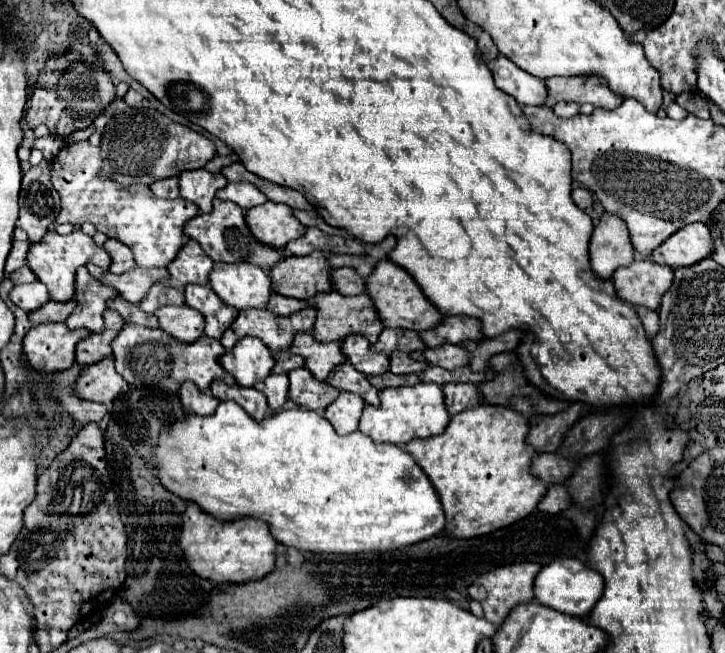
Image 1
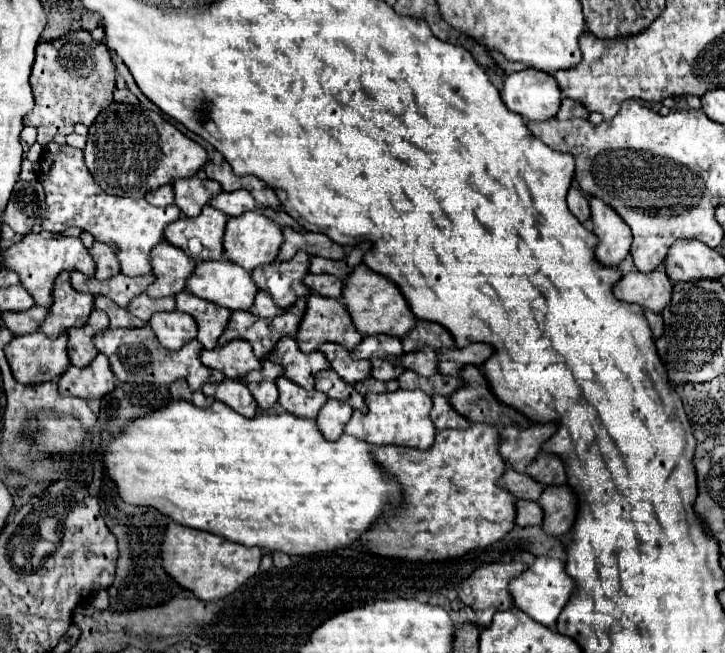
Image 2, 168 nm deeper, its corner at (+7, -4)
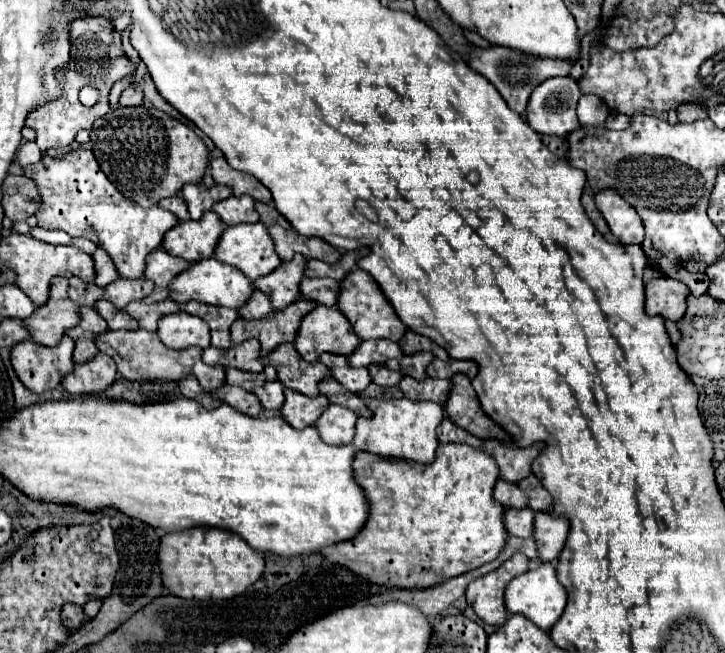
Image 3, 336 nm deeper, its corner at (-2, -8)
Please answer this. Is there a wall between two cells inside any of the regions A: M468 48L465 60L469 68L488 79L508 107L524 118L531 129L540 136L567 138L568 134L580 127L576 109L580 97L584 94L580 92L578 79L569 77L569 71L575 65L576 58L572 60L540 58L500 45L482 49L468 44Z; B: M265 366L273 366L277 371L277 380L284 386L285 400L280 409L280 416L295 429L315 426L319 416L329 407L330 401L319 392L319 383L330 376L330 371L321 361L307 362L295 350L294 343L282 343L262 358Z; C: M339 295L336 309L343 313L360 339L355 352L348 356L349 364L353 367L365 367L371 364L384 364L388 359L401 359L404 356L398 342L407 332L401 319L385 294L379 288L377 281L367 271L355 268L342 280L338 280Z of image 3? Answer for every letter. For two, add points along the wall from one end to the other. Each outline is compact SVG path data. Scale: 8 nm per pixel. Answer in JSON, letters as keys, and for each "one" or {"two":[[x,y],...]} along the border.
{"A":{"two":[[568,76],[552,76],[541,82],[530,93],[525,107],[525,118]]},"B":{"two":[[284,388],[288,387],[308,396],[320,394]]},"C":{"two":[[360,341],[386,338],[397,342]]}}

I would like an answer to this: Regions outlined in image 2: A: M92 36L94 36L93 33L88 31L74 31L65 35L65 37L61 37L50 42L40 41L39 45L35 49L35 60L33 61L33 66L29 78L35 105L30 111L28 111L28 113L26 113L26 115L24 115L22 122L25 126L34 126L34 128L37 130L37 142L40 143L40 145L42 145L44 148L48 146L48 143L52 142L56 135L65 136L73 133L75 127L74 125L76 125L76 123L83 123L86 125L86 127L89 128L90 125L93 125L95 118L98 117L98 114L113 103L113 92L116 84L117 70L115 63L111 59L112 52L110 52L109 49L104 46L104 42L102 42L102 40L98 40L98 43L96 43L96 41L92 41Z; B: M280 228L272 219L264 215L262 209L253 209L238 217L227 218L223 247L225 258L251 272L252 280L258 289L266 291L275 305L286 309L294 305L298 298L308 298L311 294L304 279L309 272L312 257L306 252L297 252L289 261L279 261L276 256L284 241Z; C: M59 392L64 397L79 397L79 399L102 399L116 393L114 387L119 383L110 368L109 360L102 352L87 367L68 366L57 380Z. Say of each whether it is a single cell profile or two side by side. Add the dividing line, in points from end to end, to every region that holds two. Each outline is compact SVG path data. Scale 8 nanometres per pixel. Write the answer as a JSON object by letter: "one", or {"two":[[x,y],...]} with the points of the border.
{"A":"one","B":{"two":[[276,257],[270,262],[259,264],[250,271]]},"C":"one"}

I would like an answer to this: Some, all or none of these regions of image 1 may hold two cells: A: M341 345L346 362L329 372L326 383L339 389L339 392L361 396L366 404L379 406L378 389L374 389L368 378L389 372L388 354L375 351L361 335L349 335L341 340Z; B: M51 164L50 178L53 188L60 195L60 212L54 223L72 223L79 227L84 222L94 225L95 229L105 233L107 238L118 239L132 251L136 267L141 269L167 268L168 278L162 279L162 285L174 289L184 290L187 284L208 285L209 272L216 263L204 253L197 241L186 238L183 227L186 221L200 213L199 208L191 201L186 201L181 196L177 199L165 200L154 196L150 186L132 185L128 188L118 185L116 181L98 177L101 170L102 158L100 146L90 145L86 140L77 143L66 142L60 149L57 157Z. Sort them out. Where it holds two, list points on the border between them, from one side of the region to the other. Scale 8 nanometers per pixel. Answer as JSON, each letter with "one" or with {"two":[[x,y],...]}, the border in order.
{"A":{"two":[[346,362],[357,369],[368,377]]},"B":{"two":[[188,239],[168,263],[167,267]]}}

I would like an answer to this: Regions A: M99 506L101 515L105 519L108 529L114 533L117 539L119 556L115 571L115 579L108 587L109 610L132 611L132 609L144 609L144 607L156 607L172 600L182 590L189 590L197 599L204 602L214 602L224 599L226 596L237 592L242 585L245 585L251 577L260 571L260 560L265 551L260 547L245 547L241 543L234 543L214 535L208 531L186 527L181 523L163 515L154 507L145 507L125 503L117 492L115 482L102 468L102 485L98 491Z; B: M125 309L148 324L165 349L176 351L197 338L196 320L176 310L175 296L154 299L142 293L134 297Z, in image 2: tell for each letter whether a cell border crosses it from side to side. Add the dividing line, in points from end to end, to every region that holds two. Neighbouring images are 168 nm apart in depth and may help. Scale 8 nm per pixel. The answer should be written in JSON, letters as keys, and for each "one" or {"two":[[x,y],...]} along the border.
{"A":{"two":[[171,520],[166,526],[162,542],[162,566],[183,589]]},"B":{"two":[[175,310],[155,312],[147,323]]}}

